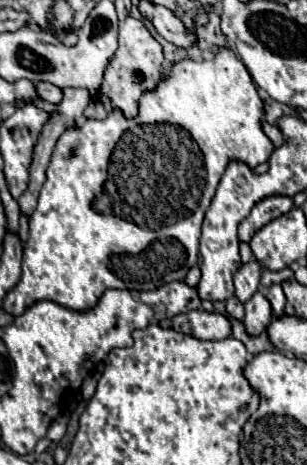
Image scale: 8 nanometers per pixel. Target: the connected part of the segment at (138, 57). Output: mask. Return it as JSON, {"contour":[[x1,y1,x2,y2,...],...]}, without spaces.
{"contour":[[127,17,121,25,119,25,119,47,115,51,115,57,111,57,109,65,107,65,107,73,105,73,105,81,103,81,103,95,111,101,111,105,115,109,121,109,125,117,135,117,137,115,137,103,139,97,153,89,159,79,161,79,161,63,163,63,163,51,161,45,151,37,151,33,147,31,147,27,133,19]]}

